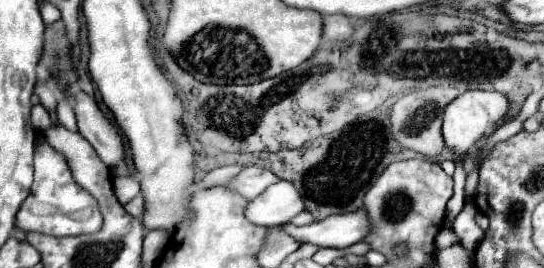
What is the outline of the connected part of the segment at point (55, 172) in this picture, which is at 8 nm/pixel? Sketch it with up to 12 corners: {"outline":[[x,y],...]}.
{"outline":[[36,143],[24,233],[96,233],[102,217],[60,153]]}

